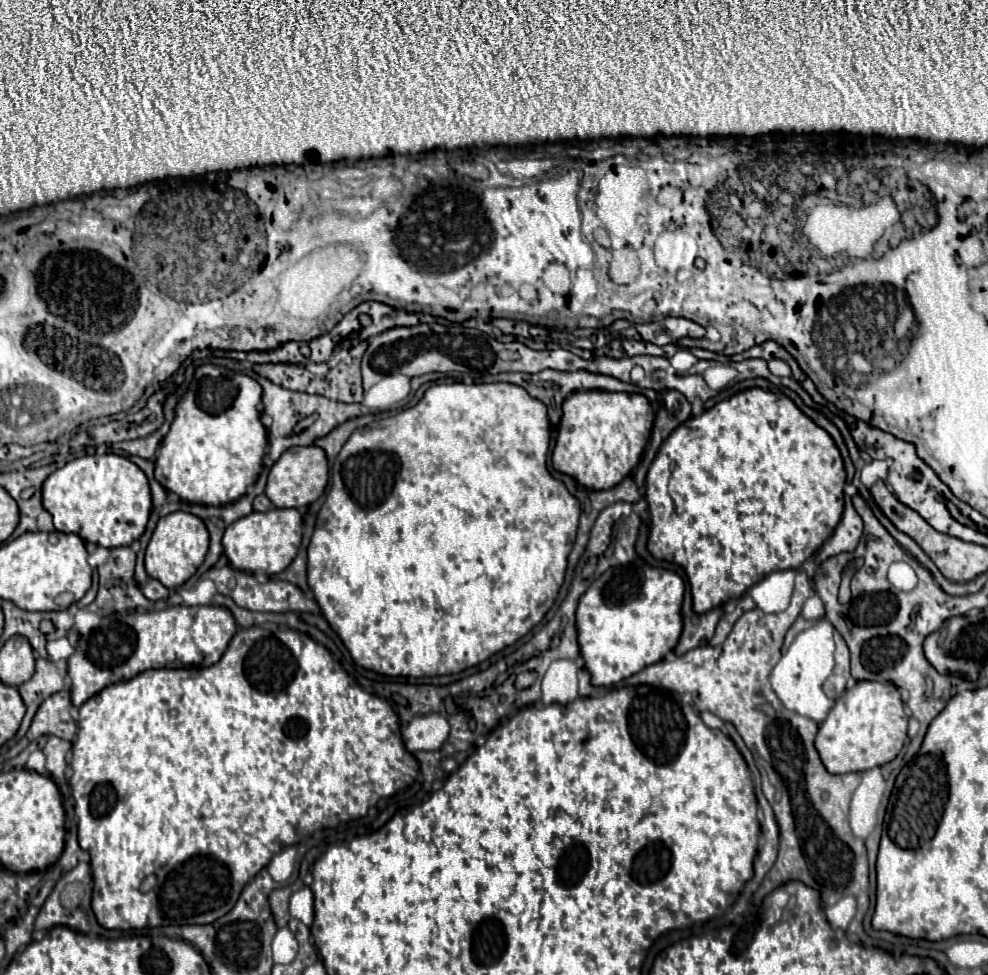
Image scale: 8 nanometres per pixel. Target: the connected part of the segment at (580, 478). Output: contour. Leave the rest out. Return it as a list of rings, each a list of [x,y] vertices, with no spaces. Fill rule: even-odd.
[[[574,391],[564,399],[552,465],[588,489],[618,485],[638,465],[648,443],[654,411],[644,395],[610,391]]]

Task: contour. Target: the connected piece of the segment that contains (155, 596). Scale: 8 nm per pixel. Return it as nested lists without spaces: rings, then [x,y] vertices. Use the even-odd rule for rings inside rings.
[[[148,579],[148,583],[142,587],[142,593],[150,599],[150,601],[162,601],[168,597],[168,589],[158,581],[158,579]]]

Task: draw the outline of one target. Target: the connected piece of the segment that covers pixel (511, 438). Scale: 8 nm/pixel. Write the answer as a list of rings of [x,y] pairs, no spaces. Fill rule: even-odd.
[[[514,383],[432,385],[414,407],[374,421],[350,435],[332,465],[328,495],[318,513],[314,535],[308,545],[308,585],[312,587],[330,627],[340,635],[358,665],[390,677],[434,677],[460,673],[516,643],[544,619],[564,583],[568,555],[574,547],[578,517],[582,513],[580,501],[548,471],[548,447],[550,421],[546,405]]]

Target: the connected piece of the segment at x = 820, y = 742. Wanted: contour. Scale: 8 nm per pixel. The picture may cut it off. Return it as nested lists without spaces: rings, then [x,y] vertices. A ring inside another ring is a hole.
[[[858,681],[836,701],[828,717],[820,723],[816,749],[830,773],[860,773],[892,761],[906,741],[906,731],[908,717],[900,689],[888,681]]]

